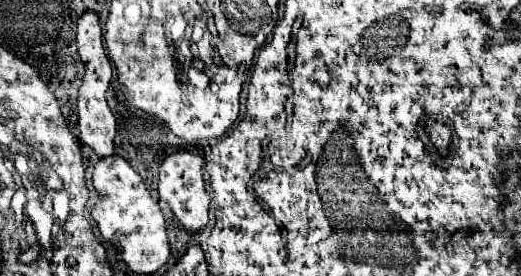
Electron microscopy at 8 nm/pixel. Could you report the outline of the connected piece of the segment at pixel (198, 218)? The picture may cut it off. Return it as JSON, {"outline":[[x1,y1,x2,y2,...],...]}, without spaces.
{"outline":[[181,150,167,156,159,168,159,196,171,206,173,214,179,218,179,222,185,226,189,234,203,232,209,222,207,218,209,196,203,186,203,166,205,166,205,160,199,154]]}

